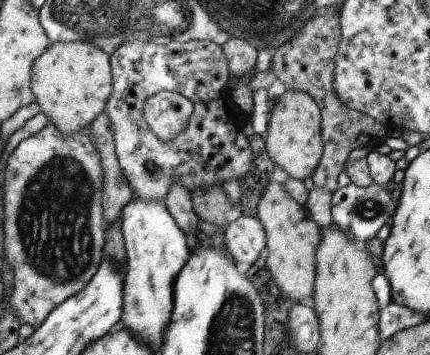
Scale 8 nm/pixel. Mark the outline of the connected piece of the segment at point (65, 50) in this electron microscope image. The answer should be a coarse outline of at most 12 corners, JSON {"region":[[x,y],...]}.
{"region":[[87,41],[50,44],[31,73],[62,135],[112,97],[111,59]]}

